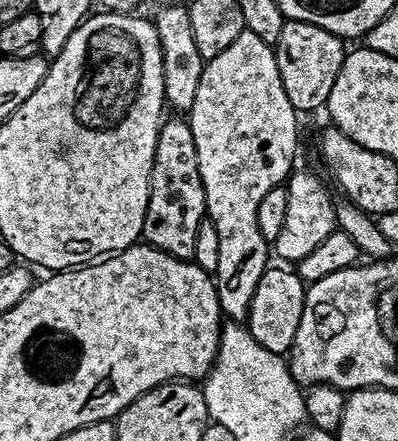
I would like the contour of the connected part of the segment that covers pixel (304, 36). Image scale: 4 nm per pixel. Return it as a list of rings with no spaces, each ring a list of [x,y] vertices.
[[[286,20],[283,31],[279,31],[275,52],[279,79],[283,79],[283,91],[287,91],[291,107],[305,114],[320,105],[321,108],[328,106],[331,87],[335,87],[339,67],[343,67],[346,42],[315,23]]]

